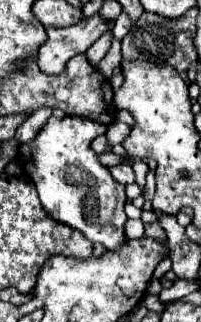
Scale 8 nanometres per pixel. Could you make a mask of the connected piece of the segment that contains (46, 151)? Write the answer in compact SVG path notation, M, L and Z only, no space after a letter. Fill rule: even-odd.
M49 117L33 141L19 145L19 153L23 155L21 161L25 161L25 169L37 187L43 209L55 221L79 229L93 243L117 249L127 241L123 233L127 221L123 211L125 187L111 177L109 169L97 161L97 153L91 149L91 141L105 135L105 131L105 125L87 117Z

